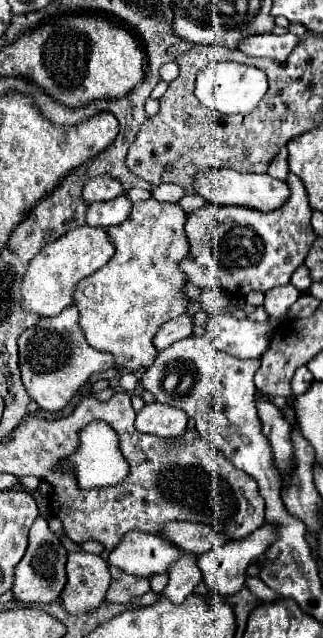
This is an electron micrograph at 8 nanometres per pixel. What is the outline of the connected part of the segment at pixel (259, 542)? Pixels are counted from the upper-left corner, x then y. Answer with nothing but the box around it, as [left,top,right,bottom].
[198,524,276,596]

